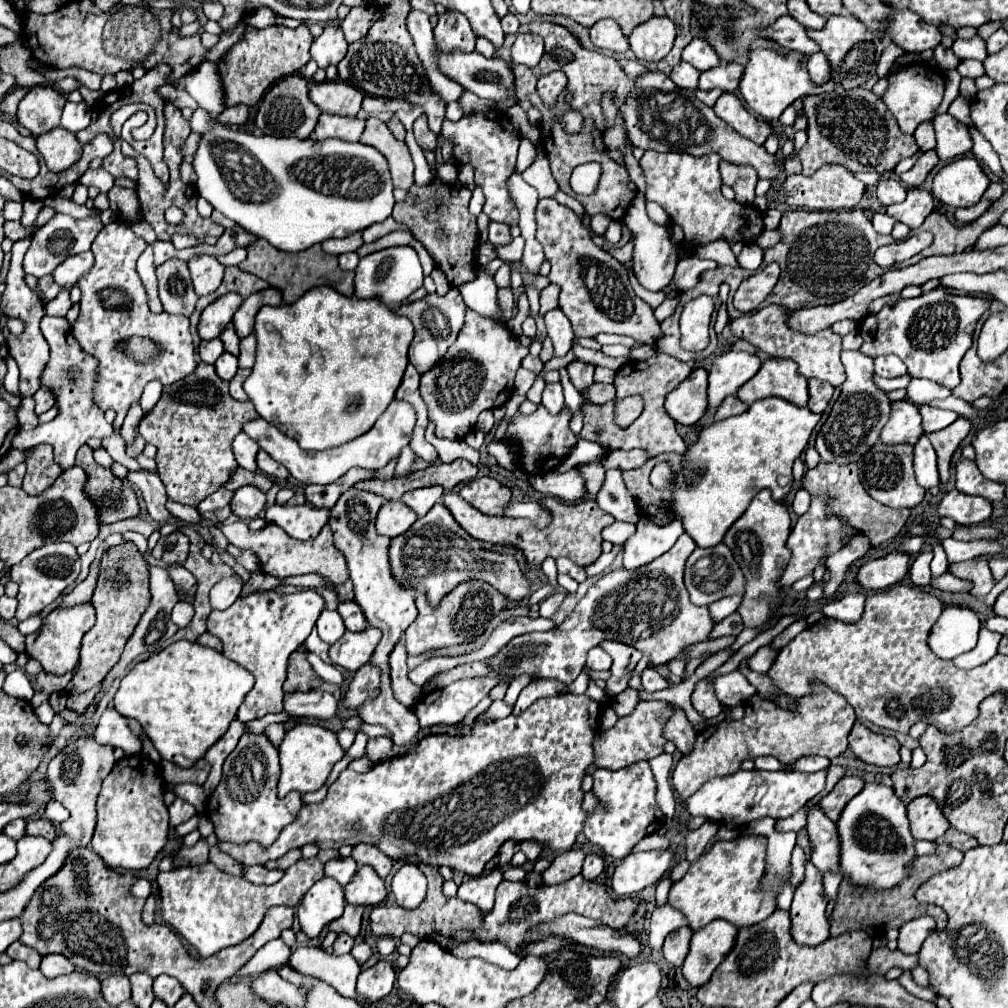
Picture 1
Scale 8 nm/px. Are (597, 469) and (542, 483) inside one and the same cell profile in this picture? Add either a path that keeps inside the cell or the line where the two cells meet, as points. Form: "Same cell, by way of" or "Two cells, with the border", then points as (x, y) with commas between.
Two cells, with the border (576, 469), (584, 477), (586, 483), (586, 495), (584, 496), (584, 498)

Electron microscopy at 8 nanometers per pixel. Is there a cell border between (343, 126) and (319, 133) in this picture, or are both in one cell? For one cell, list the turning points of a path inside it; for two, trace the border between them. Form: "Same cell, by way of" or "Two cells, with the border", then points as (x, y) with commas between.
Same cell, by way of (341, 124)

